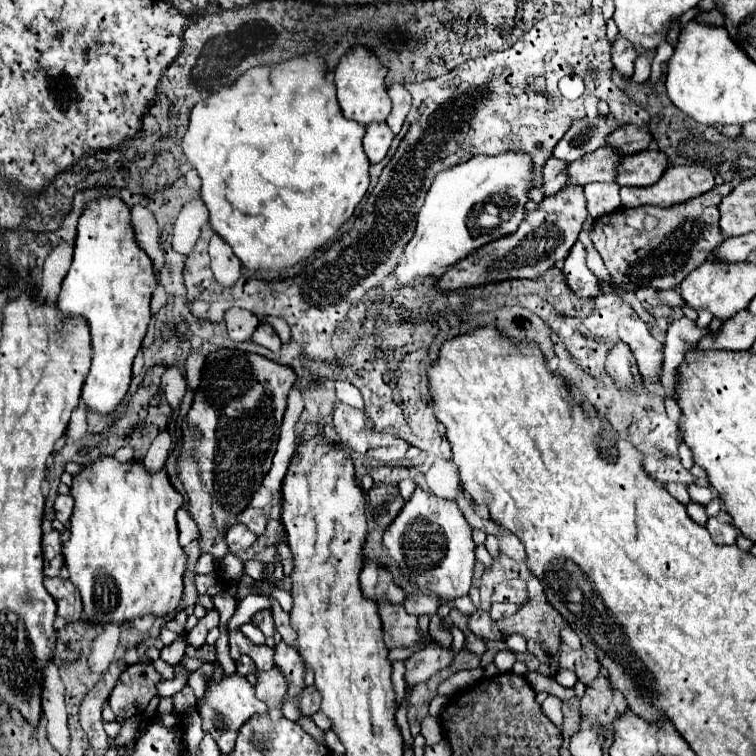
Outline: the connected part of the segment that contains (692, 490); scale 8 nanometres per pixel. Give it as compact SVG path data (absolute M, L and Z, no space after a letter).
M689 485L689 495L695 503L707 505L711 501L711 489L709 487L699 487L699 485Z

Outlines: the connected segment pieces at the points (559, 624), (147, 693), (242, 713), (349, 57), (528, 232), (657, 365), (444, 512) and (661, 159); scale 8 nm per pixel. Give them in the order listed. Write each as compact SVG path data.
M533 597L529 599L523 607L519 607L519 611L513 617L505 617L493 623L493 619L489 617L489 613L485 611L475 611L473 615L469 615L469 627L475 635L485 637L485 639L495 639L495 641L503 641L513 633L519 633L527 639L527 651L533 653L535 657L539 657L541 663L551 665L553 675L559 671L559 645L561 645L561 629L563 629L563 619L559 615L559 611L543 597Z
M153 663L129 665L109 695L111 711L121 719L141 715L157 695L157 685L161 681L163 677L155 671Z
M233 673L233 675L225 675L221 681L211 681L211 677L205 679L205 695L197 699L197 711L203 719L203 731L217 741L221 755L227 755L235 747L235 737L239 727L253 713L265 711L265 703L255 697L255 689L243 675Z
M363 45L351 47L347 55L341 57L341 63L335 69L335 85L337 85L337 99L347 119L359 121L361 125L369 125L373 121L385 121L391 111L391 99L387 95L385 77L389 69Z
M567 185L563 187L559 193L545 197L545 201L541 203L541 207L537 211L527 211L525 219L521 223L521 227L513 233L507 235L501 241L489 243L485 247L481 247L477 253L461 259L457 265L449 267L447 273L439 279L439 287L441 289L461 289L461 287L477 287L477 285L487 285L493 281L505 281L505 279L535 279L539 275L543 275L543 271L547 271L549 267L553 267L555 263L563 261L569 255L569 249L575 245L579 233L581 233L581 225L587 217L587 201L583 195L583 187L581 185Z
M621 317L617 335L631 347L639 365L639 373L645 377L647 385L659 383L663 363L663 353L659 351L661 343L651 337L645 321L639 321L639 317Z
M417 487L401 515L385 531L383 547L399 563L401 573L419 589L447 601L469 593L475 569L475 543L471 539L471 527L455 501L441 499Z
M651 147L651 149L639 151L635 155L627 155L621 161L621 165L617 169L619 171L617 183L621 187L625 187L625 185L629 185L629 187L655 185L667 167L669 167L667 155L663 151Z

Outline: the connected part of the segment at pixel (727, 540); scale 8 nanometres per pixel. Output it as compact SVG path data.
M709 517L707 529L717 545L733 545L737 539L737 531L733 525L723 525L717 517Z

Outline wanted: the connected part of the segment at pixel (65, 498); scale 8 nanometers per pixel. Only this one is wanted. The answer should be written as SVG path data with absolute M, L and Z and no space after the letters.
M59 495L55 501L55 517L63 523L69 525L69 517L73 511L73 497L71 495Z

